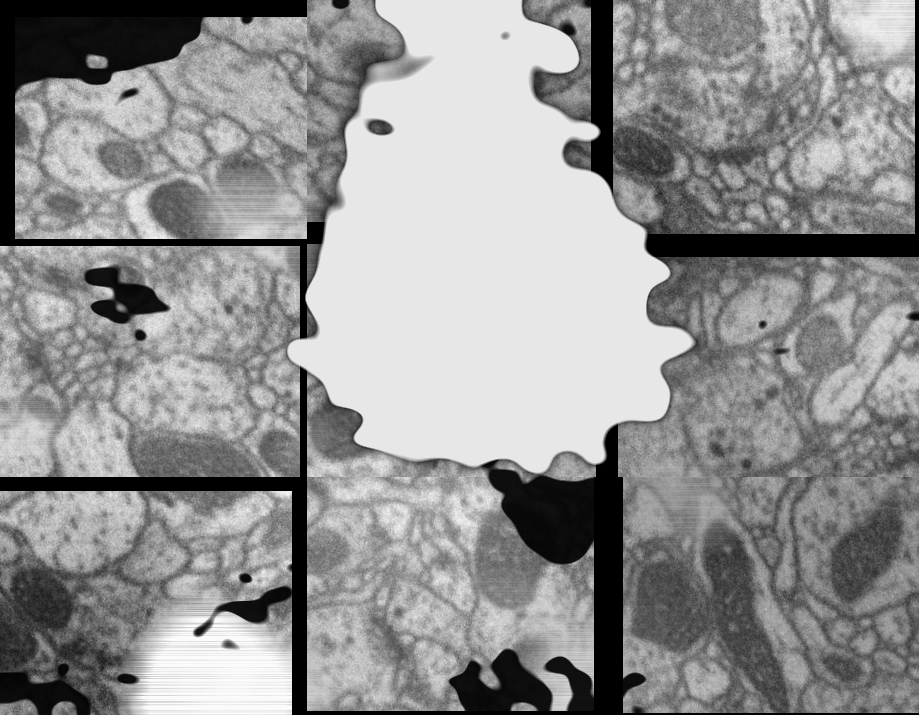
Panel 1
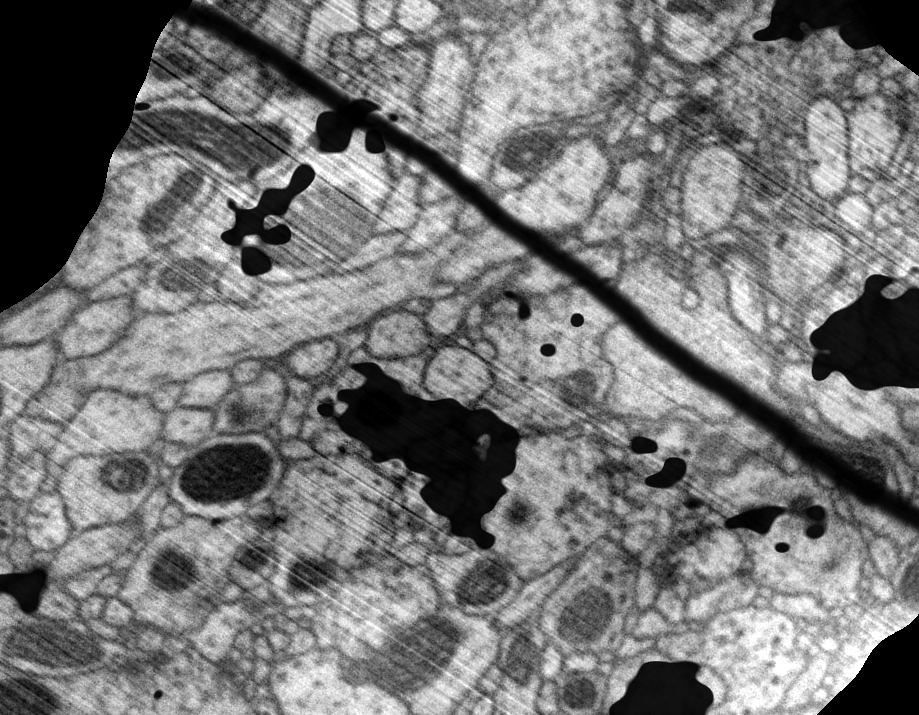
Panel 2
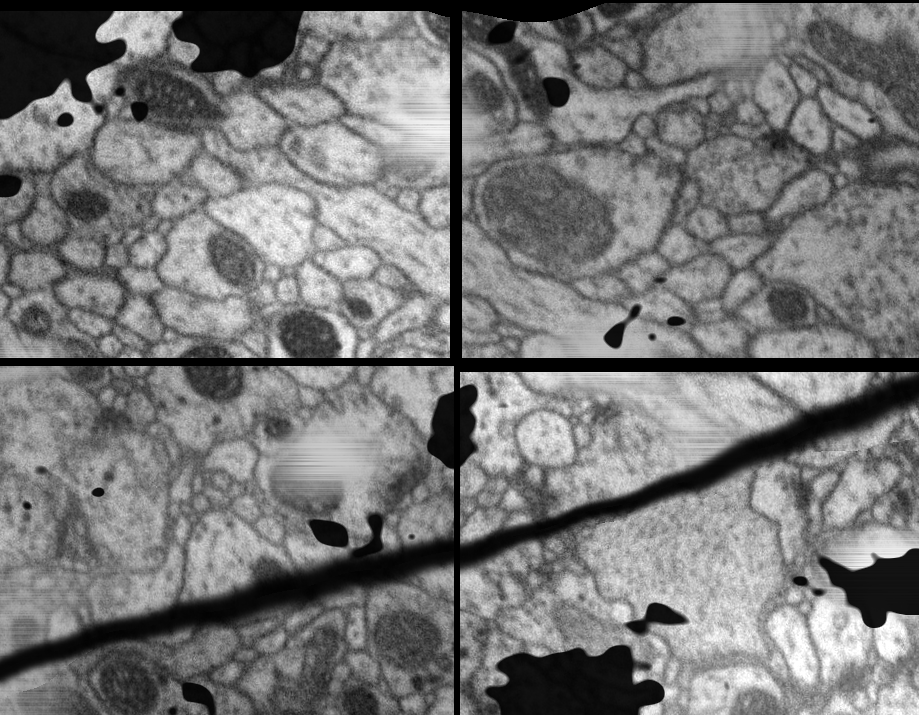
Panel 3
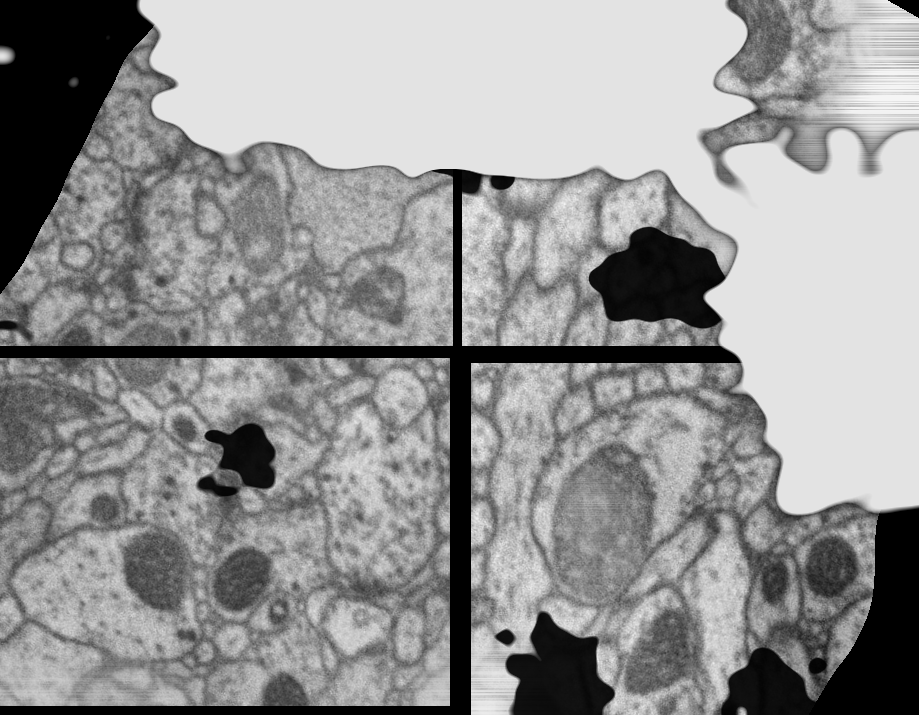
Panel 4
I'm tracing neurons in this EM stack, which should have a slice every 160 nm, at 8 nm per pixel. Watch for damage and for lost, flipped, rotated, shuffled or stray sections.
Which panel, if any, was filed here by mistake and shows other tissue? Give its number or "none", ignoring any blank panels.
none

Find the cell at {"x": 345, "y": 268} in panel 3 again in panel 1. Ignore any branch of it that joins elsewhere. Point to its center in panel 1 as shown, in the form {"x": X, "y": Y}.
{"x": 224, "y": 137}

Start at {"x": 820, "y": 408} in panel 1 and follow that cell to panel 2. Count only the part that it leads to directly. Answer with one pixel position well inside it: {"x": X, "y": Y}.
{"x": 825, "y": 135}

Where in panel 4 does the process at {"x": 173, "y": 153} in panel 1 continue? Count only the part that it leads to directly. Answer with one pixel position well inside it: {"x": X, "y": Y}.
{"x": 406, "y": 638}

